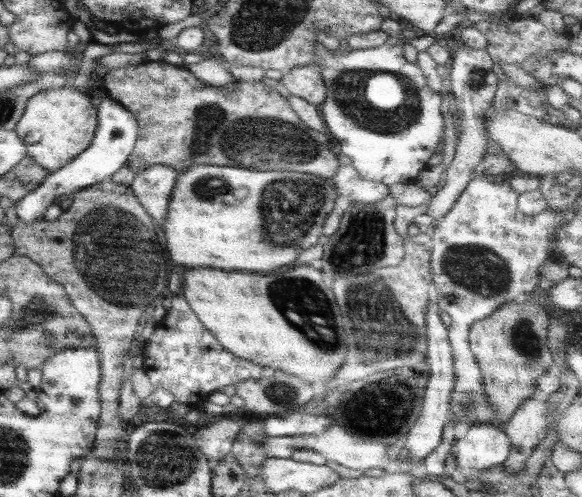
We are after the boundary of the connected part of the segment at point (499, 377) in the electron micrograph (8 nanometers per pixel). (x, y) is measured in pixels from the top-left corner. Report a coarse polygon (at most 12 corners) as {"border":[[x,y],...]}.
{"border":[[511,300],[469,327],[493,426],[552,363],[544,302]]}

